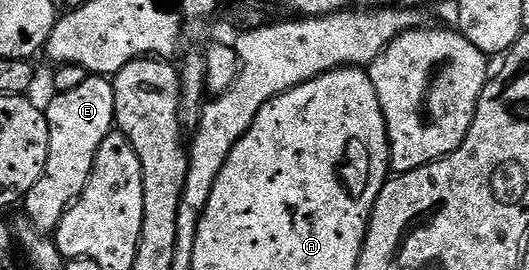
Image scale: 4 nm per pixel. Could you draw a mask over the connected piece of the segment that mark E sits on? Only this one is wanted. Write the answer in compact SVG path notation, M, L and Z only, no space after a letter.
M89 74L83 82L70 86L65 92L57 92L54 97L49 108L44 109L49 123L49 157L45 175L35 182L23 201L24 219L42 234L56 233L59 222L63 222L63 214L67 214L69 207L83 194L91 178L99 146L103 146L103 138L107 138L115 128L112 79Z

